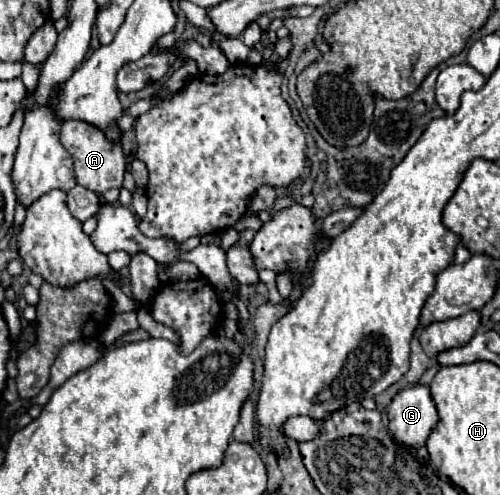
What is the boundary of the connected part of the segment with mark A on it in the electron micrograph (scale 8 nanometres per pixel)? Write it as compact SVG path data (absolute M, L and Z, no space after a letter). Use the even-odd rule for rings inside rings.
M66 120L60 130L60 142L74 160L76 180L98 196L110 188L122 188L122 176L126 172L126 156L120 140L110 140L96 126L82 120Z

